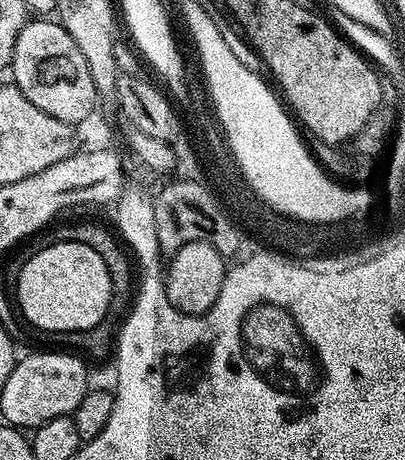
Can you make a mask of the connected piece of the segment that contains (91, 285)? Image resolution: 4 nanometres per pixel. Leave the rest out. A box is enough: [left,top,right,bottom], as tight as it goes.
[16,241,112,332]

